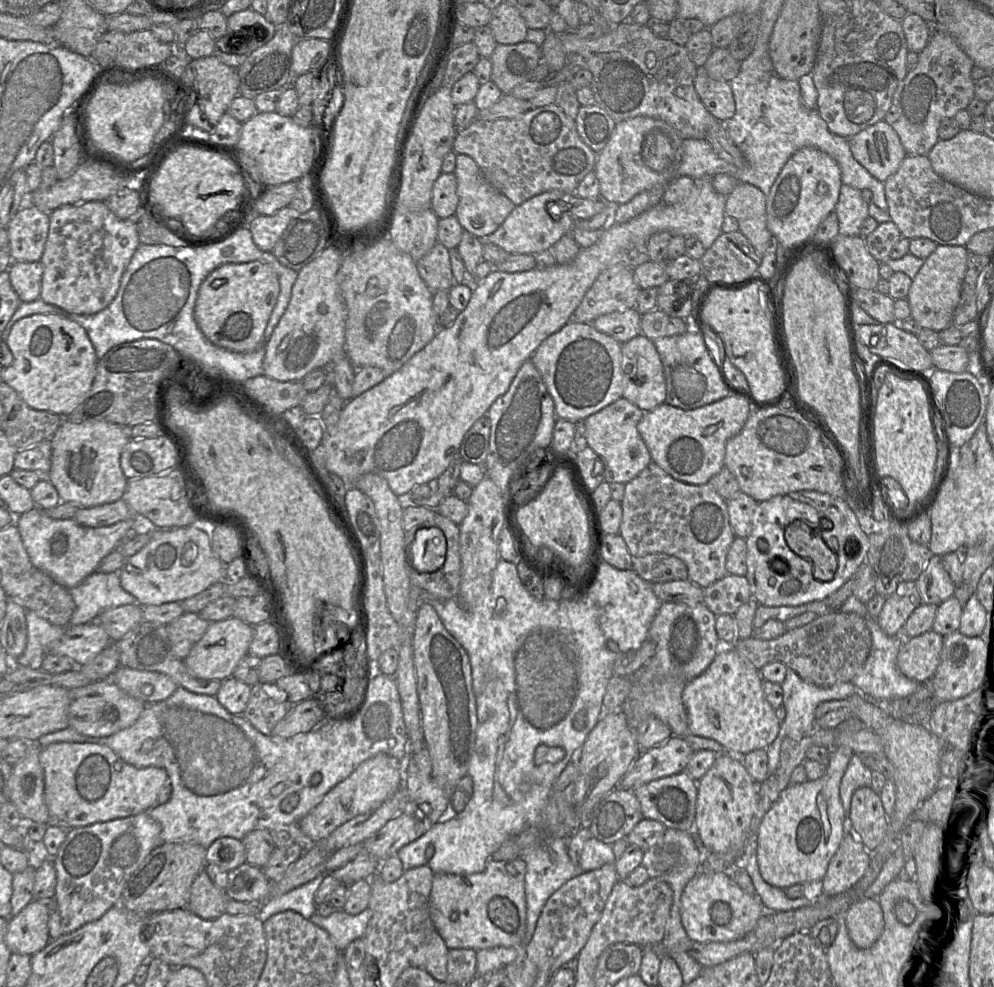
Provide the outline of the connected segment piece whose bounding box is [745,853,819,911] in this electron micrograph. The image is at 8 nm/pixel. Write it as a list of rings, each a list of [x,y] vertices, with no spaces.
[[[757,853],[753,854],[746,866],[746,871],[755,887],[759,901],[768,910],[766,911],[788,911],[799,907],[812,905],[819,899],[805,897],[791,898],[786,894],[785,889],[769,885],[761,877],[757,863]]]

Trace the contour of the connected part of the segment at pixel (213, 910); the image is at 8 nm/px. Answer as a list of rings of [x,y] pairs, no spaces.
[[[203,870],[192,883],[186,907],[202,919],[214,920],[226,913],[228,899],[226,890],[214,885]]]

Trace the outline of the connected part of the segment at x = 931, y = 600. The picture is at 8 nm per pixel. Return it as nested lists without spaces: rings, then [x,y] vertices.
[[[939,555],[931,557],[916,582],[922,604],[939,606],[954,595],[956,588]]]

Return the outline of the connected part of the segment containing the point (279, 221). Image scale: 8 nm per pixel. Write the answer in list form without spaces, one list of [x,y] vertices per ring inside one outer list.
[[[286,206],[272,215],[255,215],[248,223],[255,245],[262,251],[271,252],[289,223],[300,215]]]

